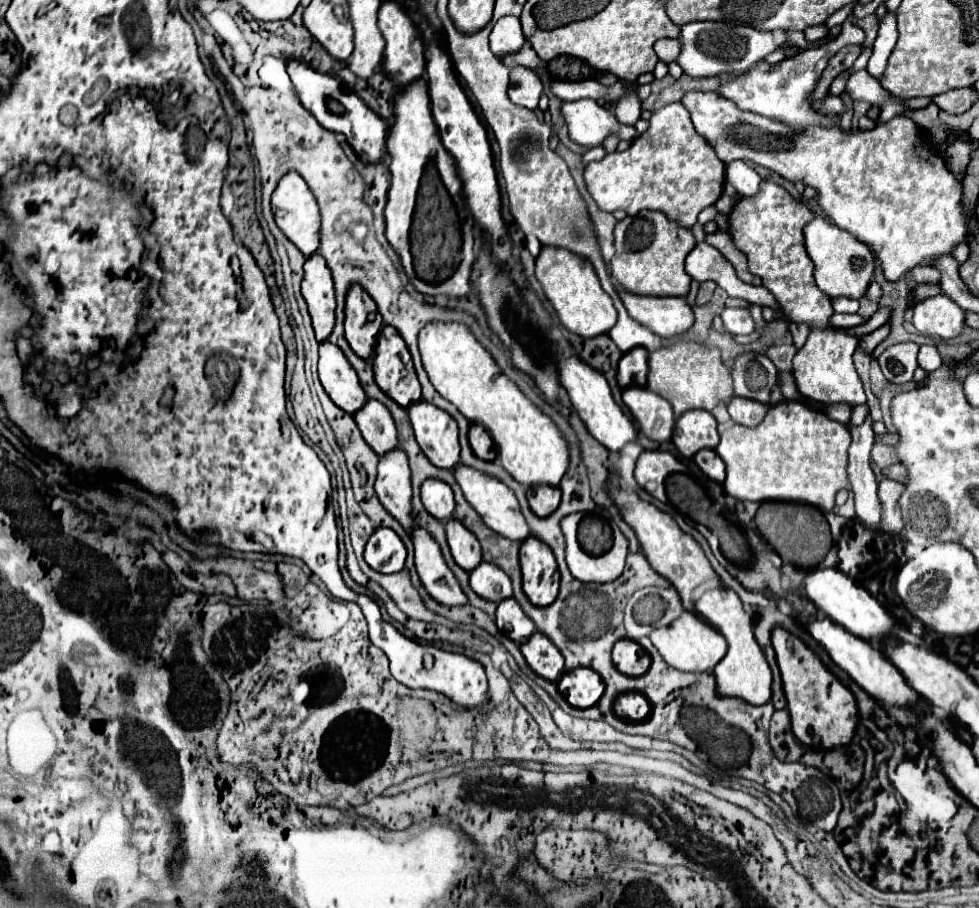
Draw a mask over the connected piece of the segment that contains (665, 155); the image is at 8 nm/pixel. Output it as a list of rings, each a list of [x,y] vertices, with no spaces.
[[[672,103],[652,113],[648,131],[638,135],[630,145],[630,149],[622,153],[620,151],[608,153],[602,161],[590,163],[584,169],[584,179],[590,195],[594,197],[594,201],[602,211],[614,213],[618,209],[624,209],[628,215],[636,215],[642,209],[662,211],[674,223],[690,229],[696,223],[698,213],[720,199],[726,183],[726,165],[716,157],[714,149],[706,143],[706,139],[694,131],[686,107],[682,103]]]

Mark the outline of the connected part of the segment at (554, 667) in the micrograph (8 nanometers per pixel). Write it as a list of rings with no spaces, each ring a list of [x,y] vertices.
[[[536,631],[532,639],[526,639],[520,649],[526,655],[532,671],[536,671],[540,677],[556,681],[564,673],[564,657],[560,655],[558,647],[540,631]]]

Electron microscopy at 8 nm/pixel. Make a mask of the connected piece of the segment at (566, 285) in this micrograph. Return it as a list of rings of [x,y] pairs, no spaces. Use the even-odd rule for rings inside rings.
[[[542,245],[536,257],[536,277],[548,301],[556,309],[562,325],[568,331],[580,337],[596,337],[596,335],[608,333],[616,323],[616,309],[612,305],[612,299],[602,289],[600,279],[594,271],[594,265],[588,259],[562,247]]]

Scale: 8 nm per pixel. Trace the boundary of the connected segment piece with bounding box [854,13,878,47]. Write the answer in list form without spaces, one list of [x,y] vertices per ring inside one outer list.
[[[876,13],[866,15],[862,21],[854,21],[854,23],[856,23],[856,25],[860,25],[860,27],[866,31],[864,47],[872,47],[874,39],[876,39],[876,33],[878,33],[878,17],[876,17]]]

